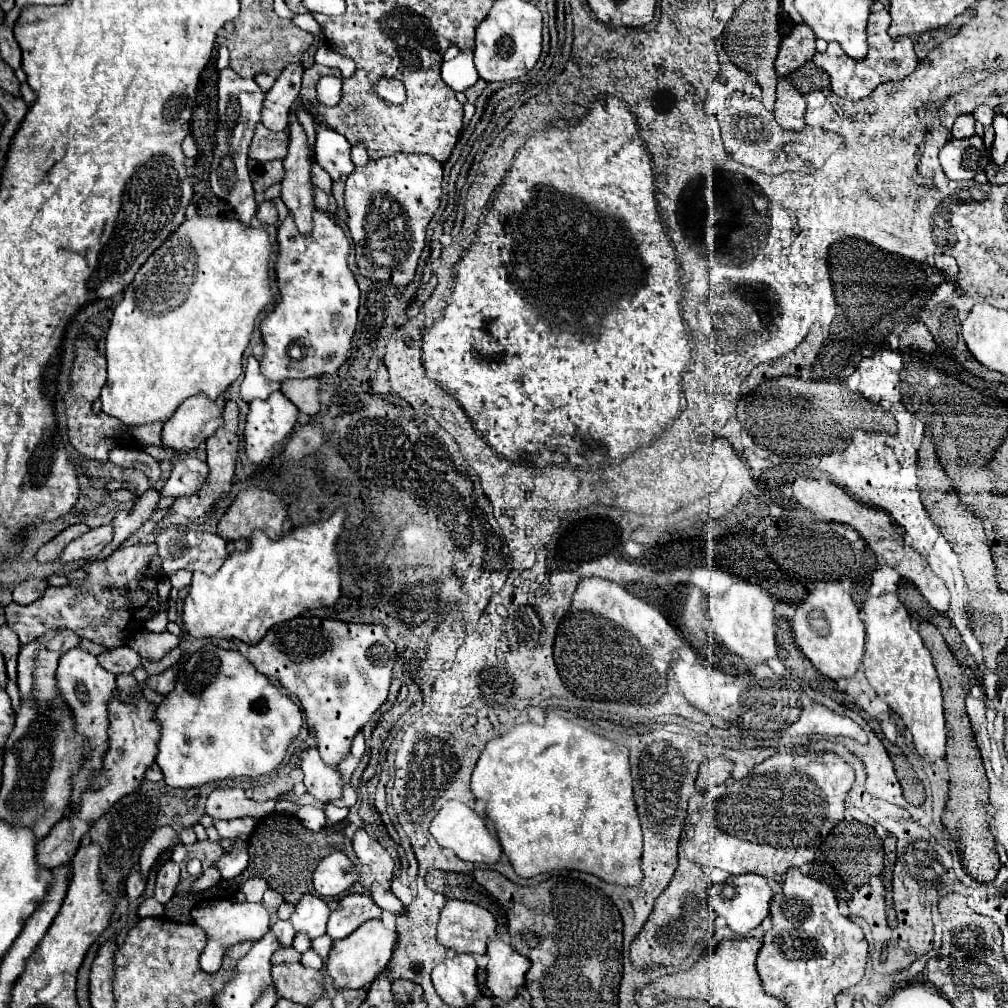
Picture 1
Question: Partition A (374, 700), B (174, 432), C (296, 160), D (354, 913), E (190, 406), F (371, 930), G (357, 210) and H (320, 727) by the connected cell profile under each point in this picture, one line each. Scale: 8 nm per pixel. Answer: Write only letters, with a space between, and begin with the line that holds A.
A H
B E
C
D
F
G

